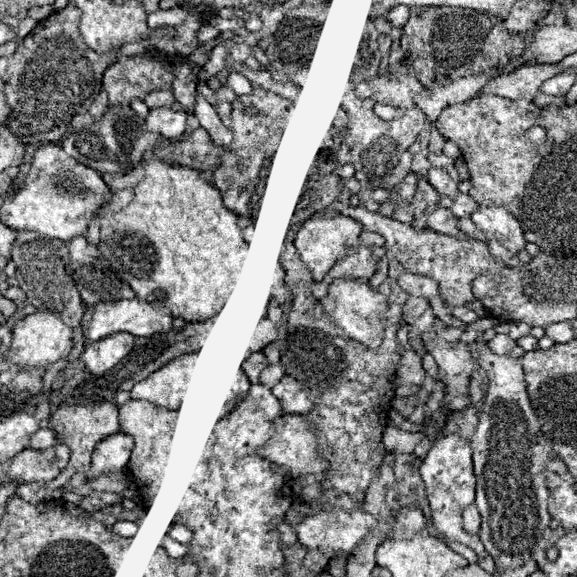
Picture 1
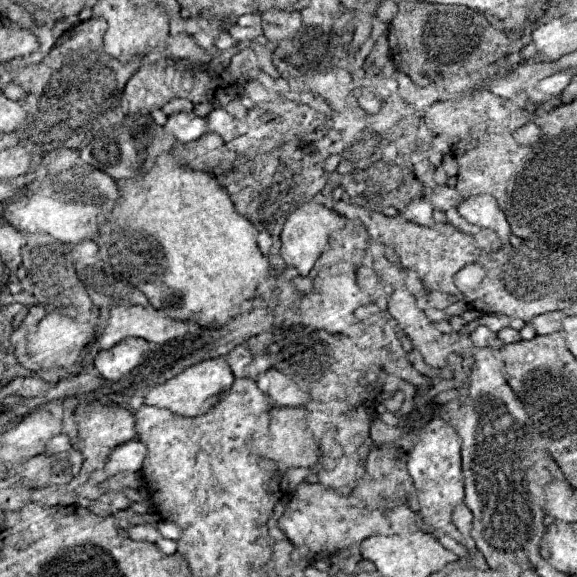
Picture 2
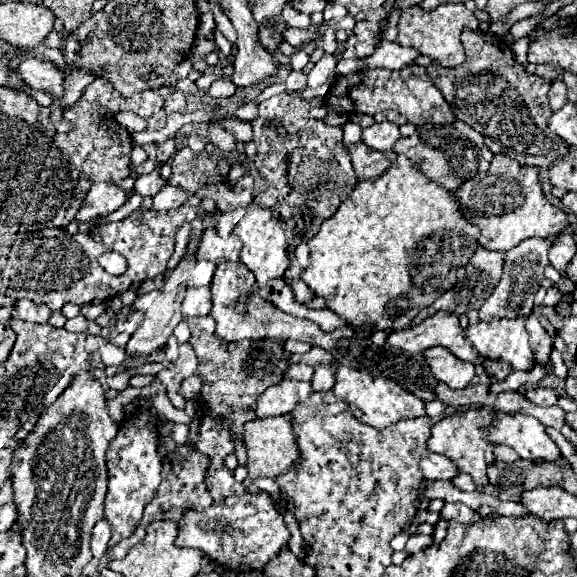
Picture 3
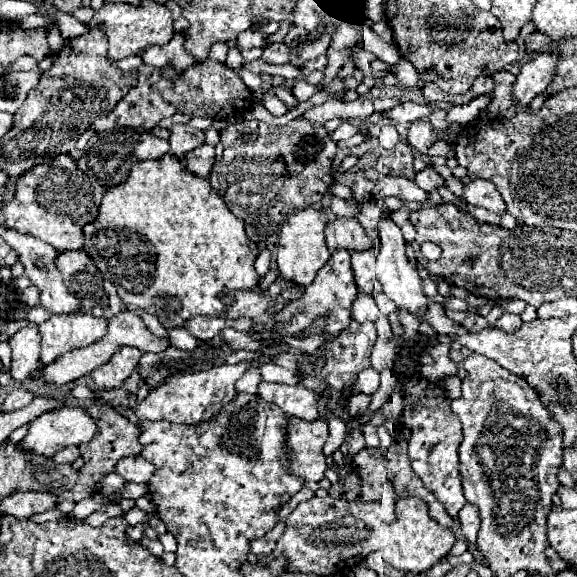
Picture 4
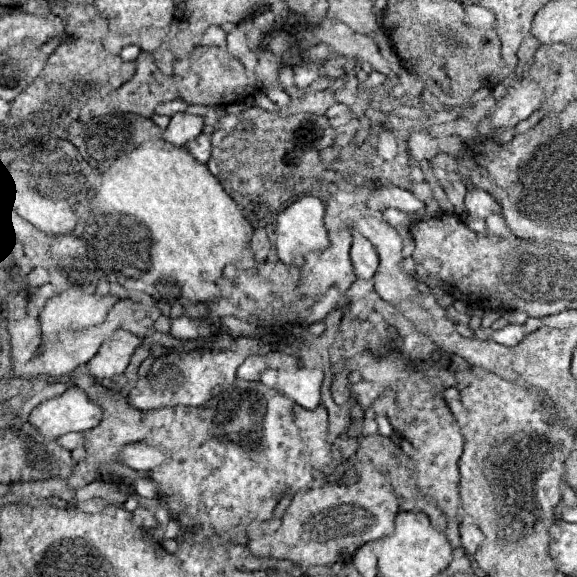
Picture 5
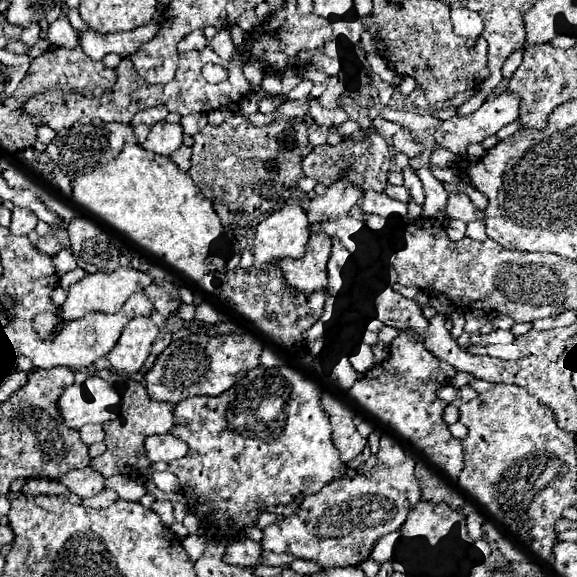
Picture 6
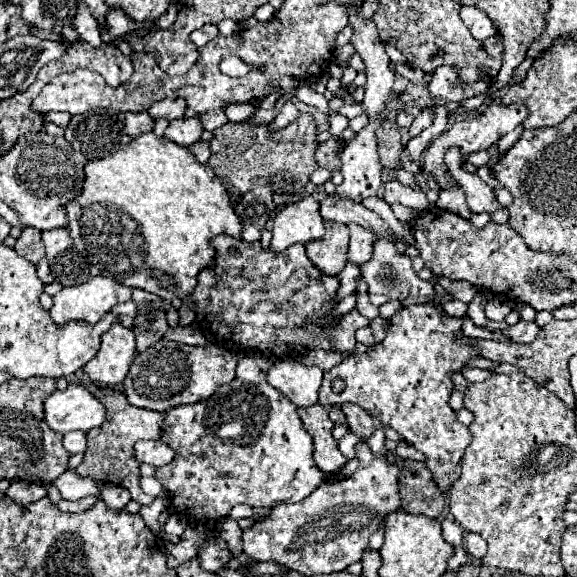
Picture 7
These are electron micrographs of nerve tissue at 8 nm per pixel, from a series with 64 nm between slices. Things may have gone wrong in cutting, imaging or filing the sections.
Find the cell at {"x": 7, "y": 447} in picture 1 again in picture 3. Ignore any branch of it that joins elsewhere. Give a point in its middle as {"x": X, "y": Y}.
{"x": 527, "y": 437}

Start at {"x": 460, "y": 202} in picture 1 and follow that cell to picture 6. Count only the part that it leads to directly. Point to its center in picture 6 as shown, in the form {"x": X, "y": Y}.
{"x": 400, "y": 193}

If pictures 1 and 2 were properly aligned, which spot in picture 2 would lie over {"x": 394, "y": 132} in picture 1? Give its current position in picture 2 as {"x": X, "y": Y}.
{"x": 379, "y": 126}

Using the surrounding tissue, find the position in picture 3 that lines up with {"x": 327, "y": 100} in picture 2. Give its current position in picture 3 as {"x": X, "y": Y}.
{"x": 258, "y": 89}

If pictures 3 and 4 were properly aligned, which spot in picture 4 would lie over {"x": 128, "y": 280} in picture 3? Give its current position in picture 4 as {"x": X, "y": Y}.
{"x": 457, "y": 278}

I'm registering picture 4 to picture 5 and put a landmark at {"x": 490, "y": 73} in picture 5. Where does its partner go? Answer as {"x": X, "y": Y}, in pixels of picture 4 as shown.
{"x": 490, "y": 60}

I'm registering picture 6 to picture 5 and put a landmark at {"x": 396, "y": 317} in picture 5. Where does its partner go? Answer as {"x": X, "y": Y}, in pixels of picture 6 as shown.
{"x": 391, "y": 337}

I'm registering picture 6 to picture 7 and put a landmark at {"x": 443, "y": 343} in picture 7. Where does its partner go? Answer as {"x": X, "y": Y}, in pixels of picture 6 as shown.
{"x": 441, "y": 360}

